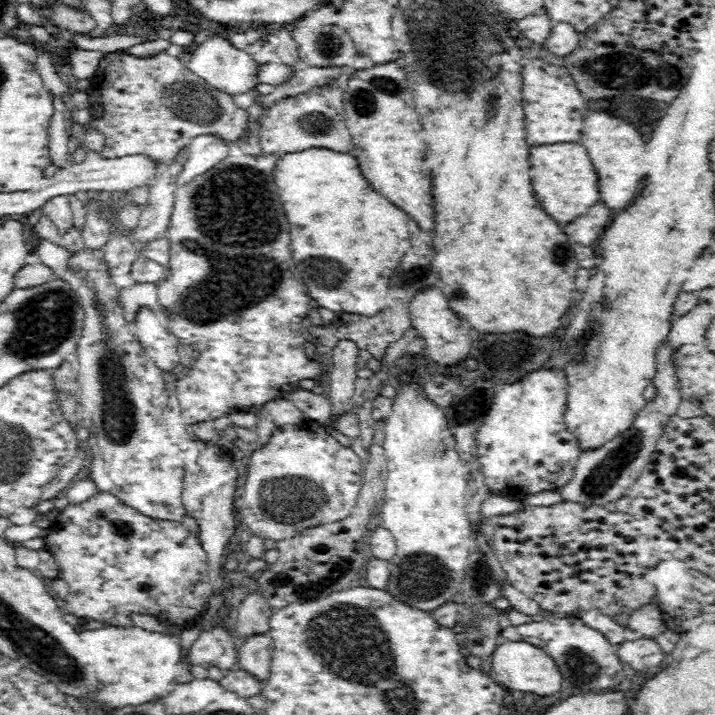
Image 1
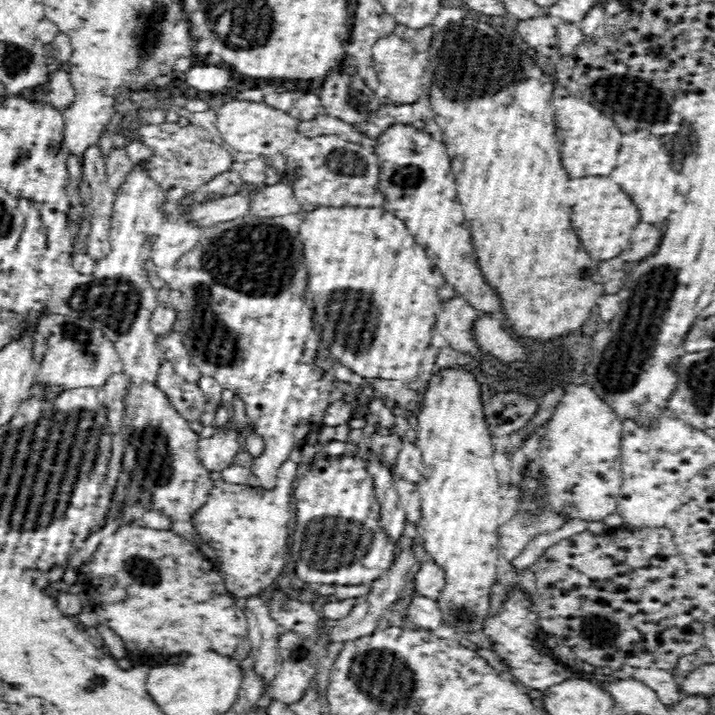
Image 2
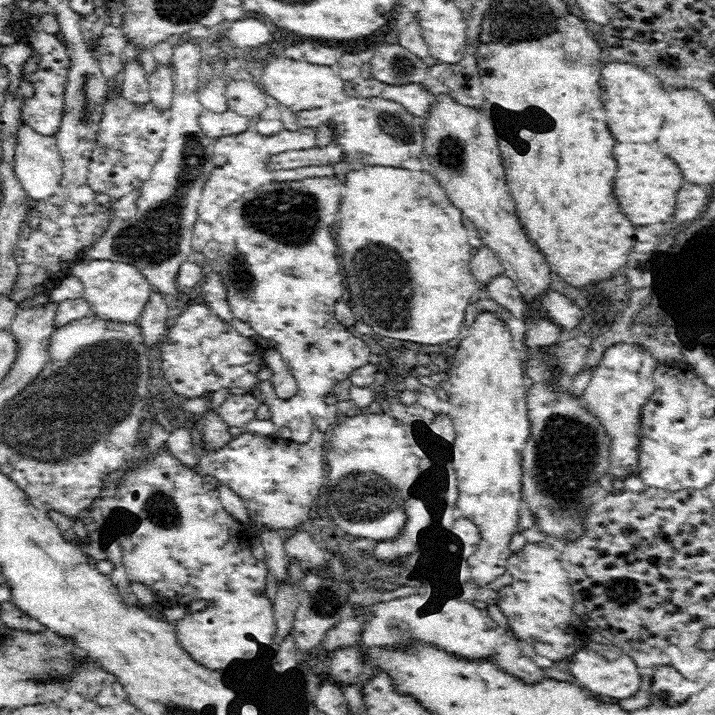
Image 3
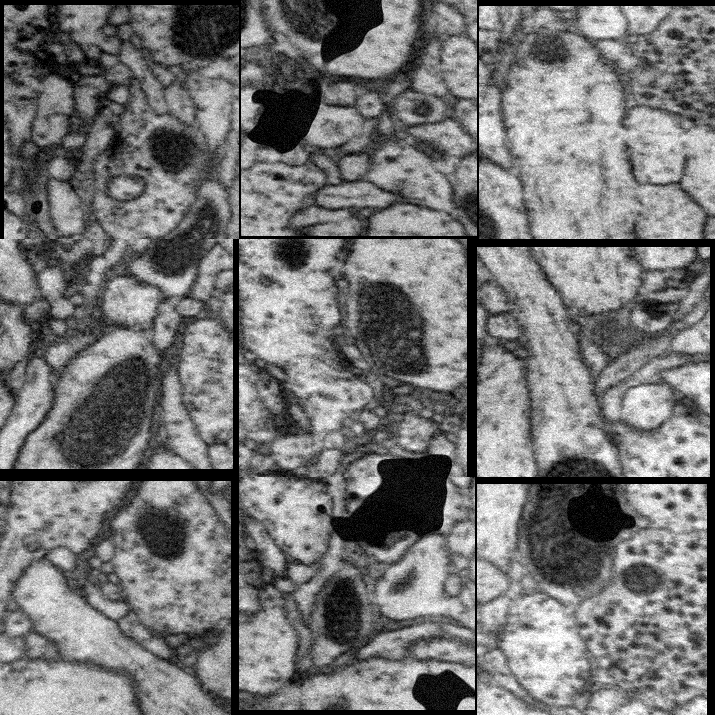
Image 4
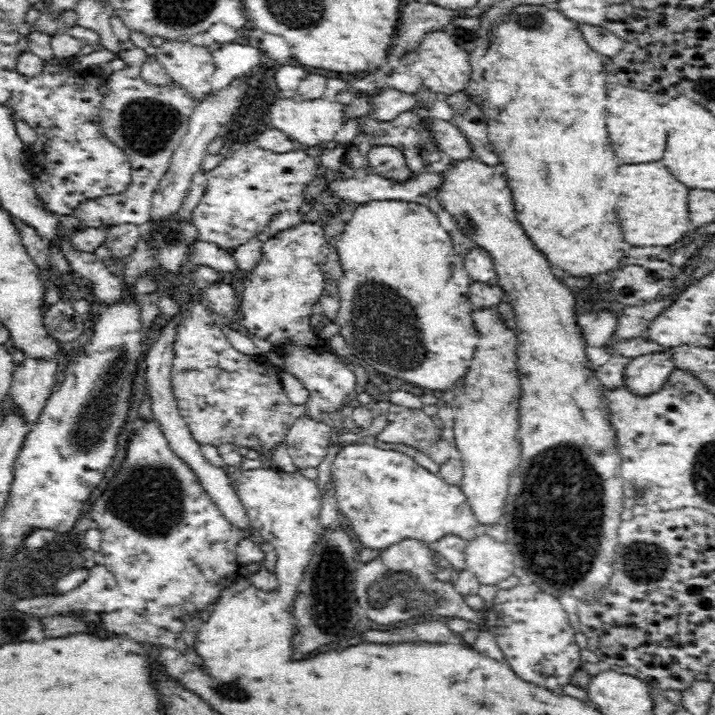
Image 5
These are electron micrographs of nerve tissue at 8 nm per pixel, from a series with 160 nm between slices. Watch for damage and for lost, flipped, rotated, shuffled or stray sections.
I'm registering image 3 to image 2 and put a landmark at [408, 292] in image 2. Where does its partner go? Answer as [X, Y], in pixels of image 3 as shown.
[431, 246]

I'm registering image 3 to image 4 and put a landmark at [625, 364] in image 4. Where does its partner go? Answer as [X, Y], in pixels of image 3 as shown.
[626, 324]

